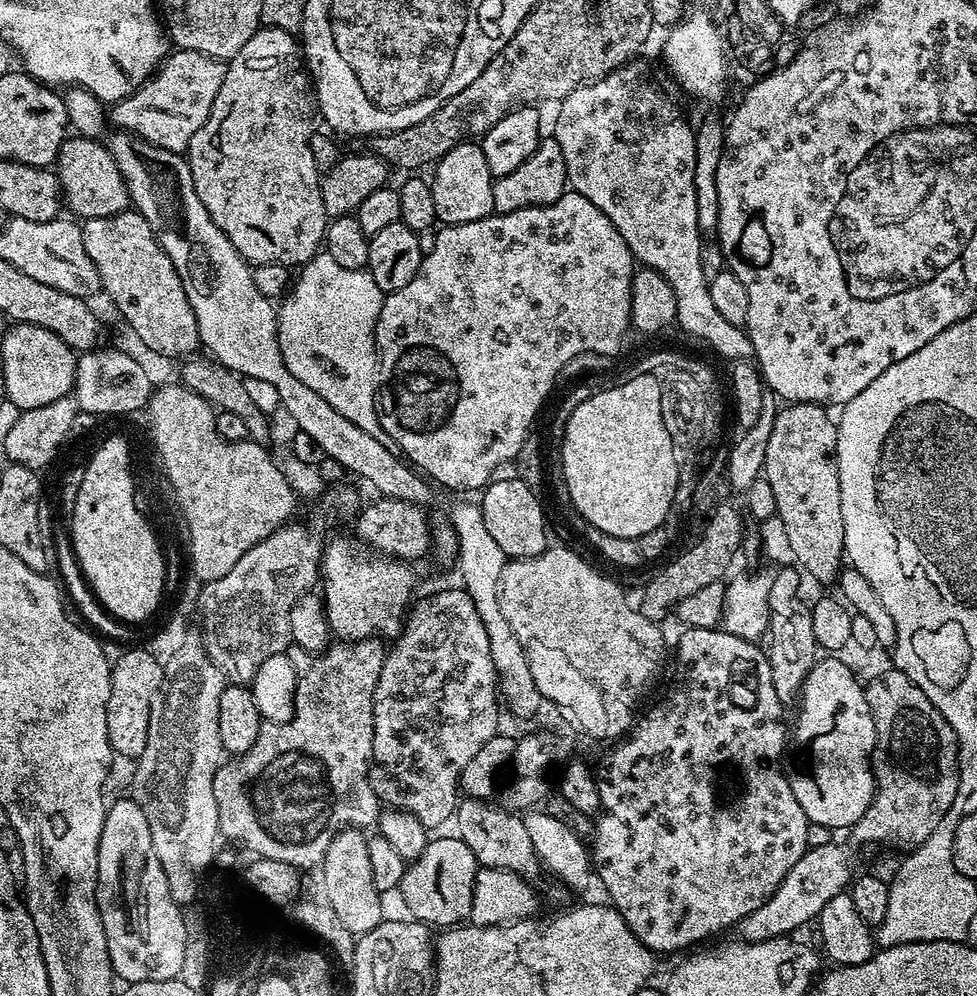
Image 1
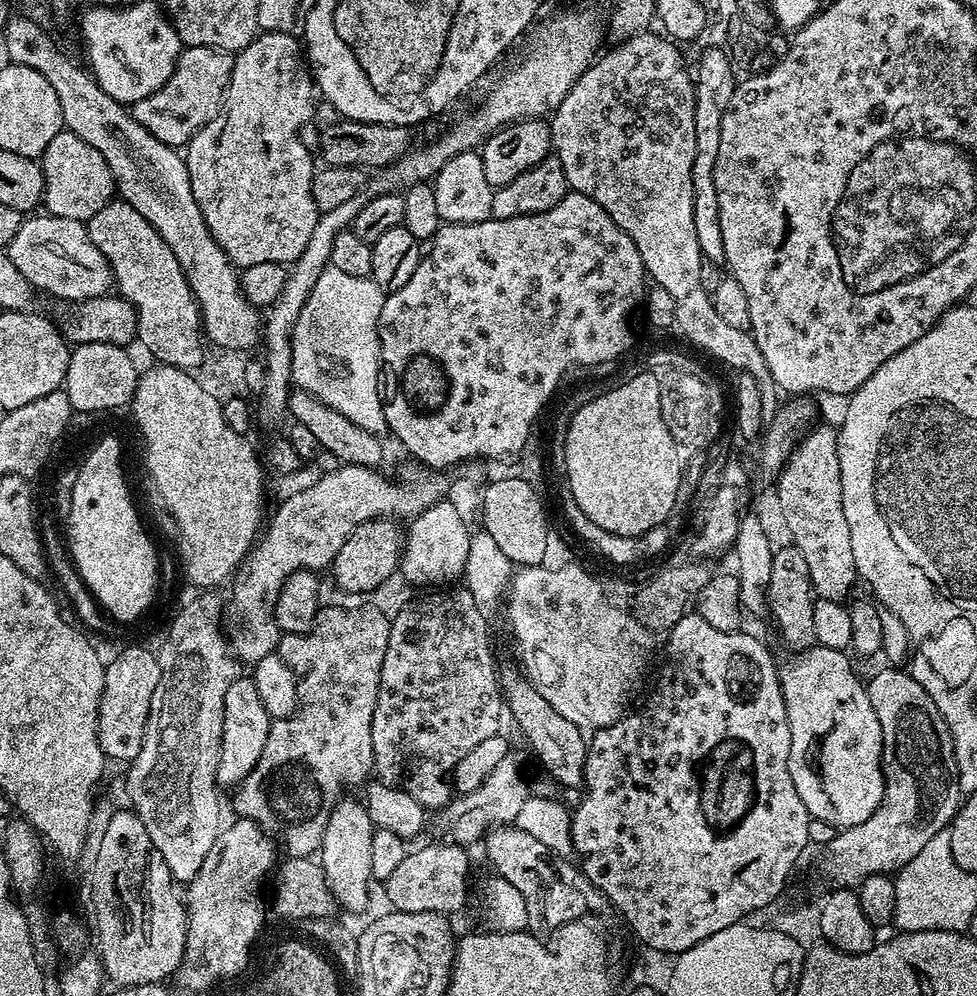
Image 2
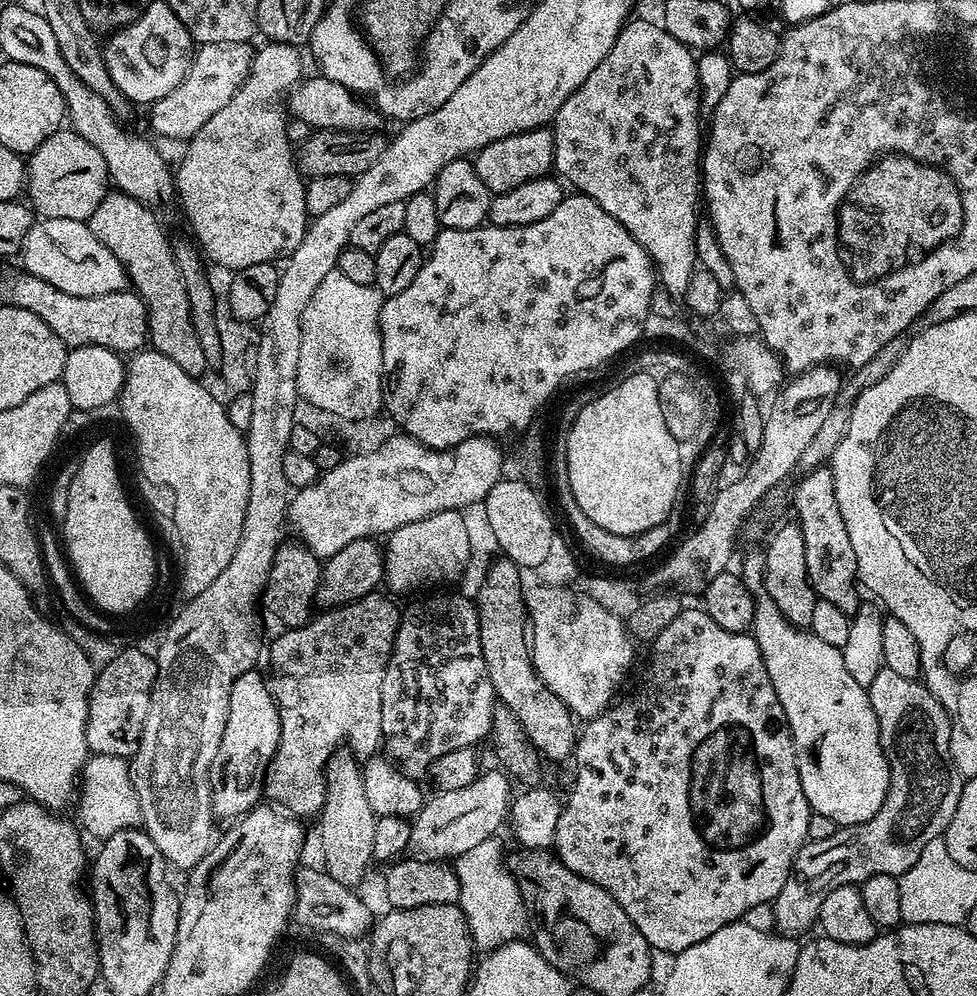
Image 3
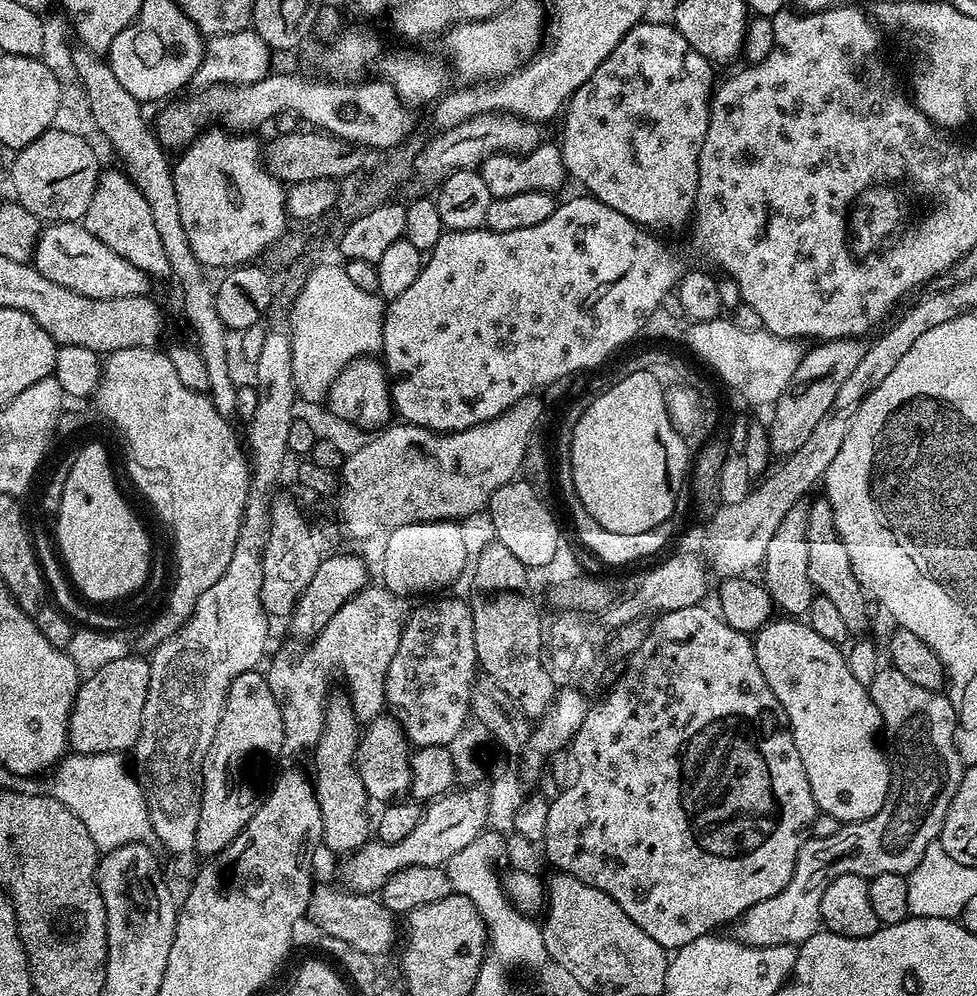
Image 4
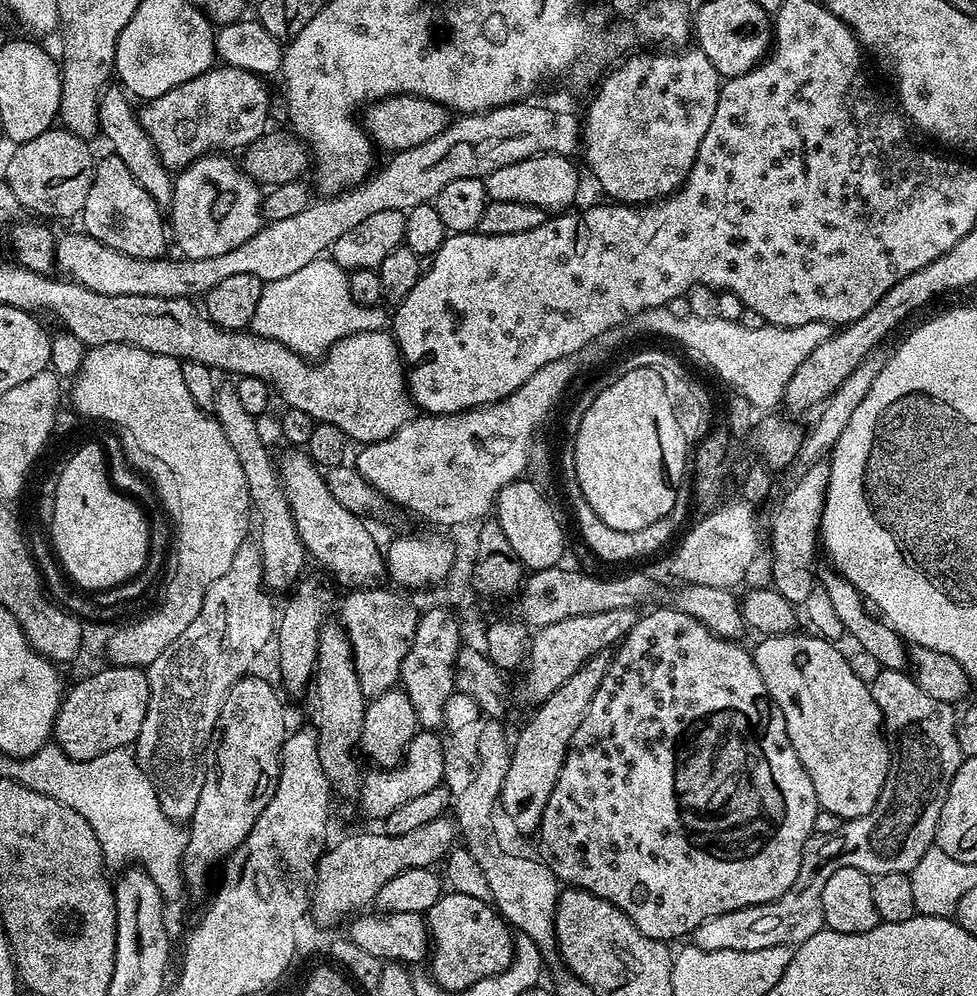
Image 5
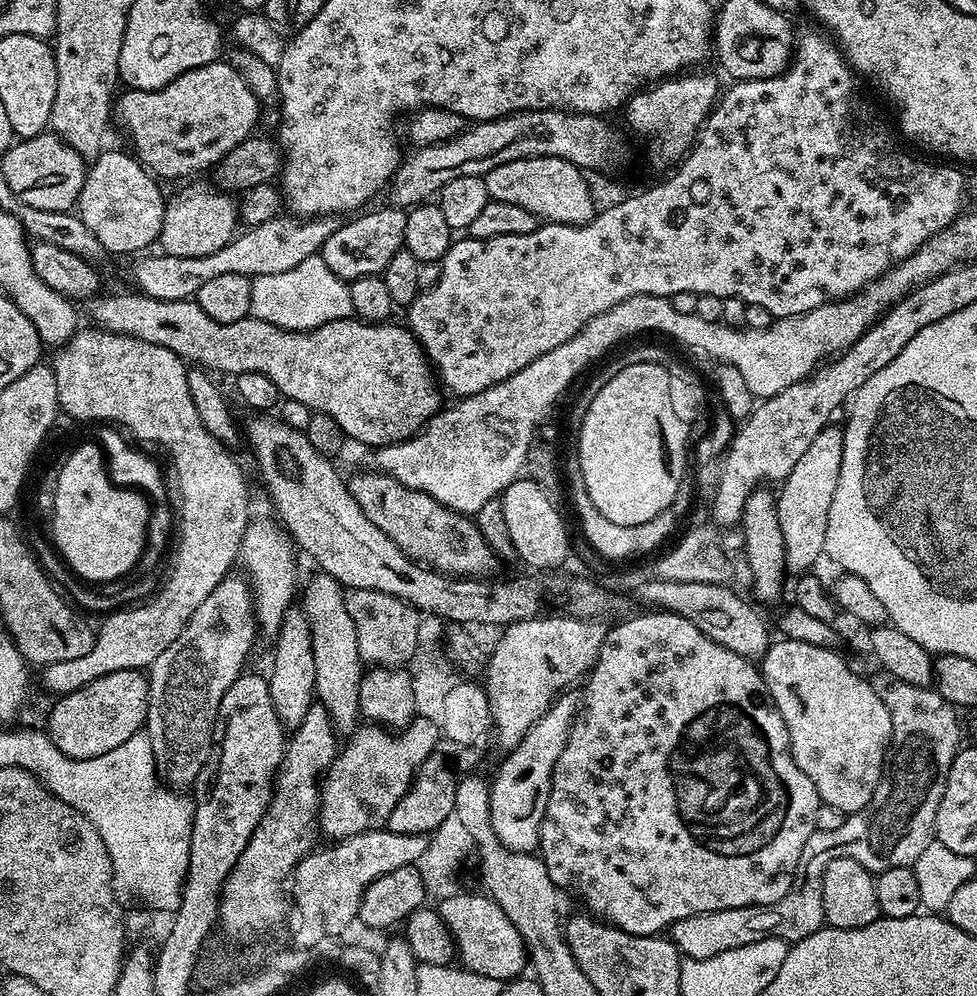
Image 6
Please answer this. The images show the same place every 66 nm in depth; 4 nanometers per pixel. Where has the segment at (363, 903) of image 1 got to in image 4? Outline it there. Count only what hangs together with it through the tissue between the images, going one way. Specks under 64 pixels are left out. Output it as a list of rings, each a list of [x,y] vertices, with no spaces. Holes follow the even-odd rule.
[[[343,691],[334,692],[327,697],[322,734],[314,746],[314,753],[316,752],[316,757],[312,760],[313,766],[316,767],[314,787],[317,804],[321,808],[323,847],[328,847],[332,852],[351,854],[369,843],[370,797],[366,786],[362,786],[362,778],[356,769],[356,751],[360,745],[362,731],[361,721],[357,720],[352,709],[352,701],[347,695]]]

